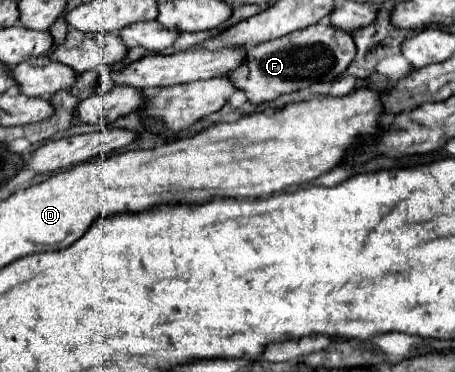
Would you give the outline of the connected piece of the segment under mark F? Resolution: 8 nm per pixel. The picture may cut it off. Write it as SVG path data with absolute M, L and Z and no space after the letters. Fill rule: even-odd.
M319 22L305 30L295 30L277 40L247 48L247 54L237 70L229 72L235 88L243 90L251 104L271 102L283 94L291 94L313 86L315 82L329 82L341 76L355 56L353 38L347 32L337 32L331 24Z

